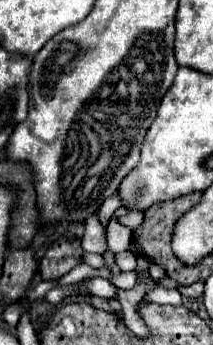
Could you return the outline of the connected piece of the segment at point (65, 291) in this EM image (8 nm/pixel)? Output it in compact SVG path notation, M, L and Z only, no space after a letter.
M70 285L70 287L54 287L52 291L48 291L48 295L46 295L46 299L44 299L44 303L48 305L48 307L56 307L58 303L62 303L68 295L72 295L72 291L74 291L74 285Z

